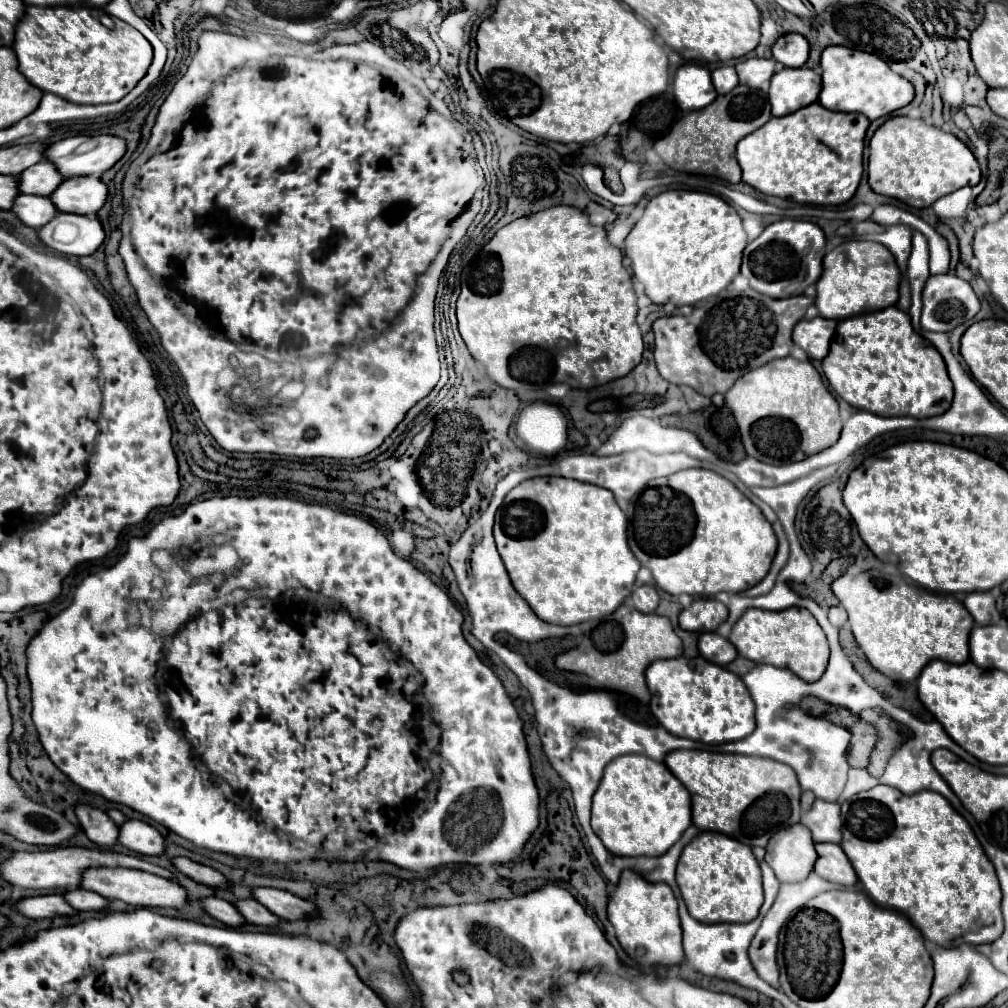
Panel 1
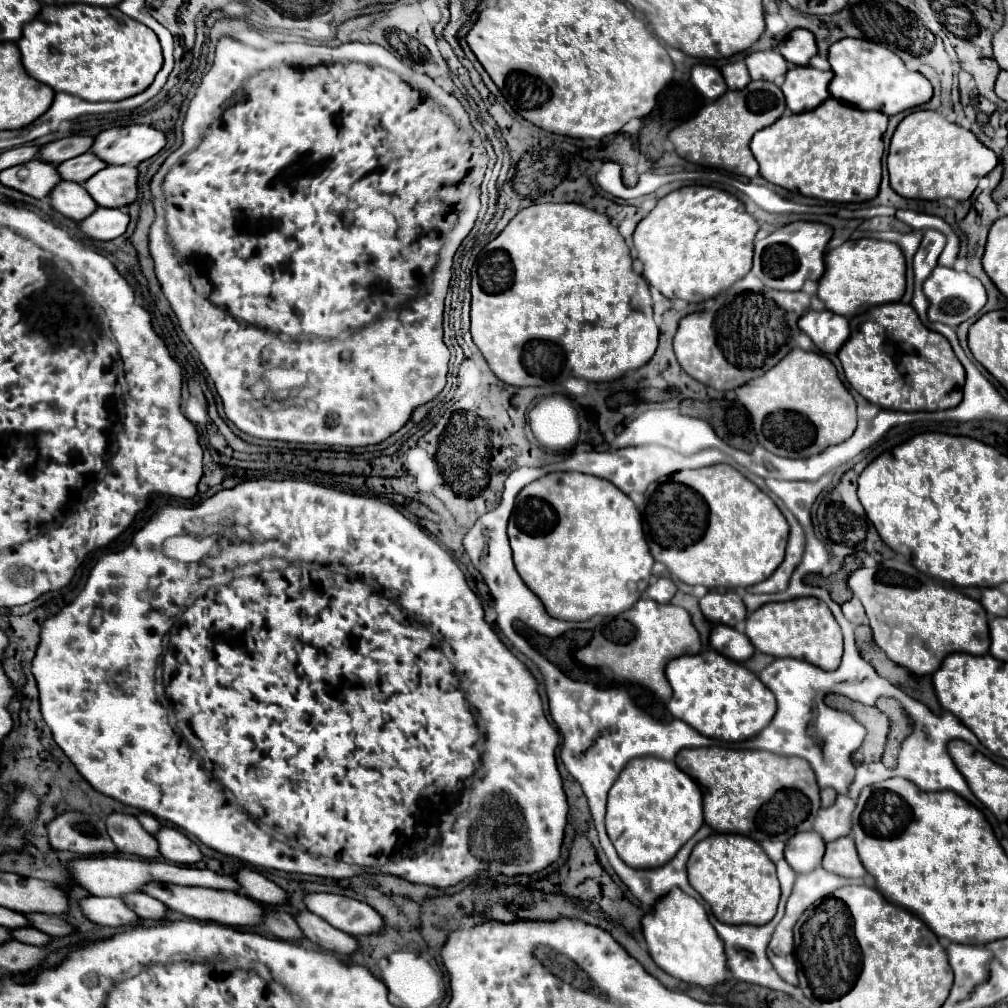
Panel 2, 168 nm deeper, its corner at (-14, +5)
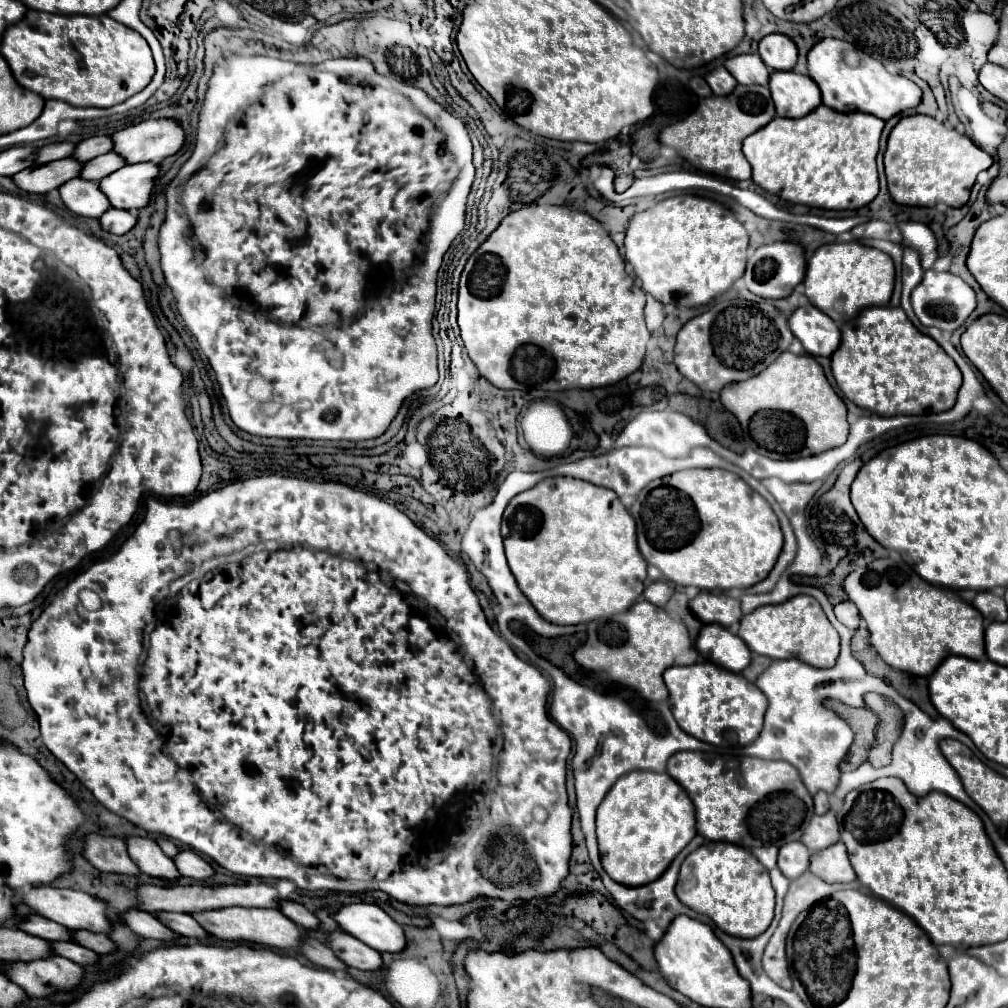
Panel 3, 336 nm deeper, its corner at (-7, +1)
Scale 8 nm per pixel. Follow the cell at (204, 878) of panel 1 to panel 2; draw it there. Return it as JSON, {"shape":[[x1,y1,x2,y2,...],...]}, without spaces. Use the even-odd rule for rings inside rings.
{"shape":[[240,868,234,874,236,882,240,884,242,892,258,902,266,902,266,904,284,904,286,900,286,892,282,888,278,888,274,882,270,882,268,878,264,878,262,874,250,870,250,868]]}

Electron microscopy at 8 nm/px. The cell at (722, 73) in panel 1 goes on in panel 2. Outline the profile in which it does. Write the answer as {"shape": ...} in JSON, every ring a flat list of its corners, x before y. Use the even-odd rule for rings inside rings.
{"shape":[[742,60,726,64,722,68,722,76,728,84,728,90,742,90,750,82,750,74,746,72,746,64]]}

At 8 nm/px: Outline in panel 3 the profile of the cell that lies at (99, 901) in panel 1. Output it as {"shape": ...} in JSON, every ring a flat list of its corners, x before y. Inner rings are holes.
{"shape":[[157,912,155,914,163,924,167,924,171,930,175,930,177,934,183,936,193,936,199,940,207,940,211,934,205,932,203,926,197,924,197,920,193,920,193,916,189,914,177,914,177,912]]}

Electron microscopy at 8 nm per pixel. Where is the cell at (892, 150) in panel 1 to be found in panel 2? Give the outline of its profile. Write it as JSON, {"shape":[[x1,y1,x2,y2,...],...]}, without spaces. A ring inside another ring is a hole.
{"shape":[[916,110,898,124,886,160,890,186,900,196,908,194,916,200,968,200,978,186,978,180,990,174,996,164,996,154,986,148,970,130,950,124,934,110]]}

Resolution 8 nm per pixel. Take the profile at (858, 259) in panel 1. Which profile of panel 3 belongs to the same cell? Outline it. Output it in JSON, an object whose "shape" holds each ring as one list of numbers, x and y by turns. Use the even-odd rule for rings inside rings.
{"shape":[[857,240,833,242,819,246,807,260,807,272,803,278,803,292,809,302,833,318,837,324,853,320,863,308,887,306,893,294,893,260,877,248,865,246]]}

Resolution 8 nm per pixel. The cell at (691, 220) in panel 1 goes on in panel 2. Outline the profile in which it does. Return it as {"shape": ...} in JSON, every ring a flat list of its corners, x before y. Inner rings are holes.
{"shape":[[686,186,658,200,656,208,638,224,634,232,634,246,638,250,638,260,644,266,644,276,650,286,658,288,670,300,684,298,686,302,700,302,702,298,712,298,720,290,732,286,746,274,755,277,757,288,754,292,764,286,762,280,752,272,752,246,756,232,758,222,730,192,714,186]]}

